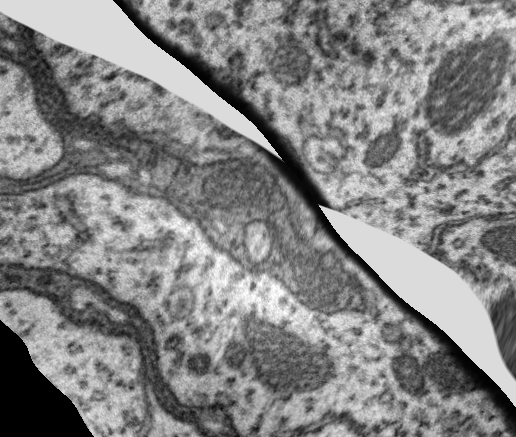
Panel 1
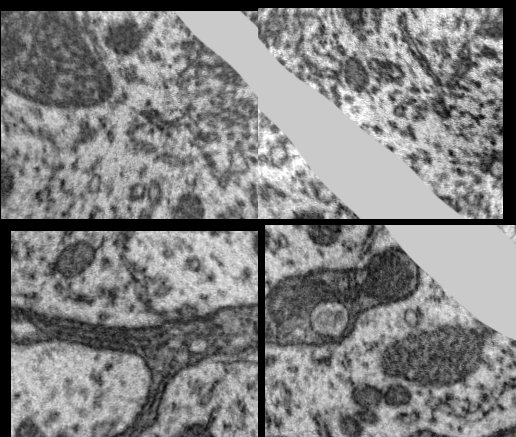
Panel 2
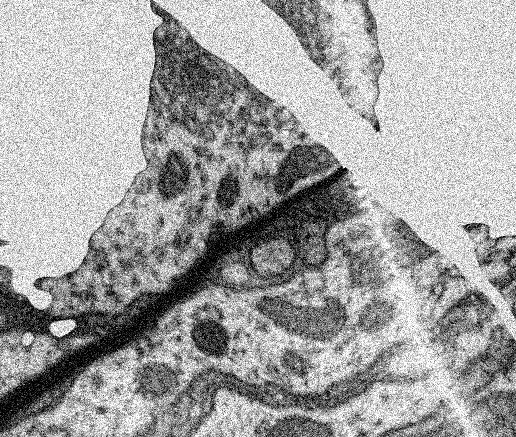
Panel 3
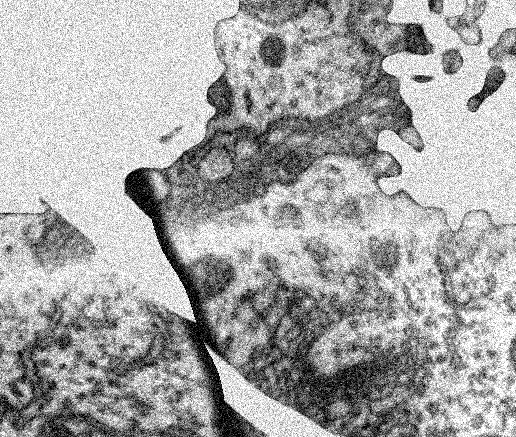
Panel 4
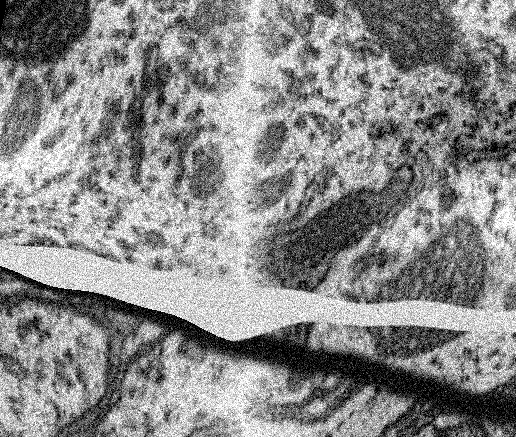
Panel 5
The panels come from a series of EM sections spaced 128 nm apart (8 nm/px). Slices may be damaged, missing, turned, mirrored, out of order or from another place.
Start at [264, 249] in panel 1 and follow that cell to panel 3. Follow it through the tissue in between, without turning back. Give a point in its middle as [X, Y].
[273, 259]

